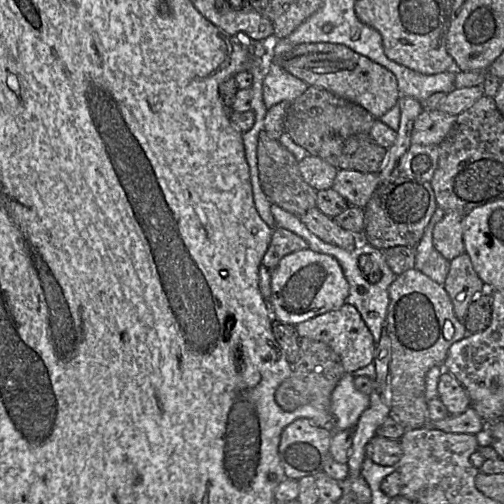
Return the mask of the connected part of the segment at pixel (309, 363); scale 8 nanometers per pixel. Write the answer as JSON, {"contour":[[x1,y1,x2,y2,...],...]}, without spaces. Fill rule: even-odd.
{"contour":[[299,337,299,357,293,364,291,376,276,390,275,400,288,412,304,405,329,411,332,392,345,374,340,357,328,345]]}

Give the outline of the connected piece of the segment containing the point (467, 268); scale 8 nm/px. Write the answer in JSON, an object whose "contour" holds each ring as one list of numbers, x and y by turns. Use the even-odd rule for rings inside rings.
{"contour":[[465,253,449,261,447,276,442,286,451,299,455,316,461,321,475,297,487,290]]}

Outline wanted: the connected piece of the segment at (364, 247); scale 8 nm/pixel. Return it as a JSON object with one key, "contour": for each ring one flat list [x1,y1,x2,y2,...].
{"contour":[[272,204,271,212,275,220,276,228,283,228,293,232,308,243,310,250,330,255,339,262,345,278,349,283,349,295,345,303,353,305,359,311,362,319,373,335,374,341,377,343,385,329,385,321,389,306,388,289,397,276,388,266,384,251,371,246,365,241,359,241,359,244,353,250,345,250,324,242,301,222,300,217,283,210,279,206]]}

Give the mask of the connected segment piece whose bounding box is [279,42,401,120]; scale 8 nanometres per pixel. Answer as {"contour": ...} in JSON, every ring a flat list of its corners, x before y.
{"contour":[[327,42,293,45,291,50,279,59,279,63,283,69,310,87,323,88,358,104,376,120,397,105,401,98,397,79,391,71,345,45]]}

